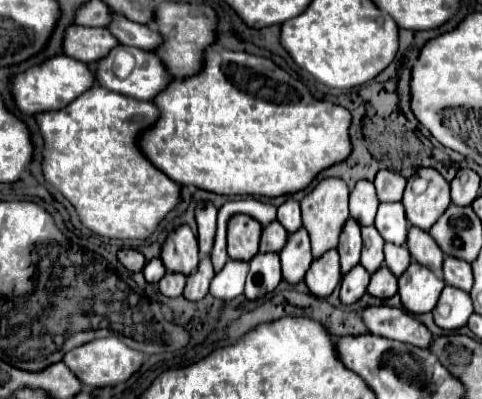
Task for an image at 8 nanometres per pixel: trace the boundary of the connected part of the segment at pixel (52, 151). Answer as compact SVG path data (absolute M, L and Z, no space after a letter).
M99 85L87 89L59 111L45 111L35 115L35 123L43 139L43 177L75 207L81 223L101 237L147 239L179 199L179 185L155 169L137 147L139 131L143 131L145 125L155 123L155 117L157 113L151 101L125 97Z

